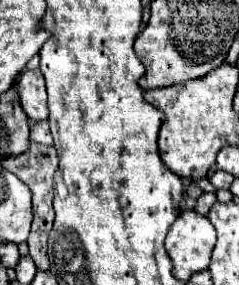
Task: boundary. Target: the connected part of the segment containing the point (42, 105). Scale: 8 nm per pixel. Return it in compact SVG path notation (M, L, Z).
M24 70L18 78L18 94L20 104L30 118L30 122L40 122L48 118L48 104L46 104L46 82L40 70Z

